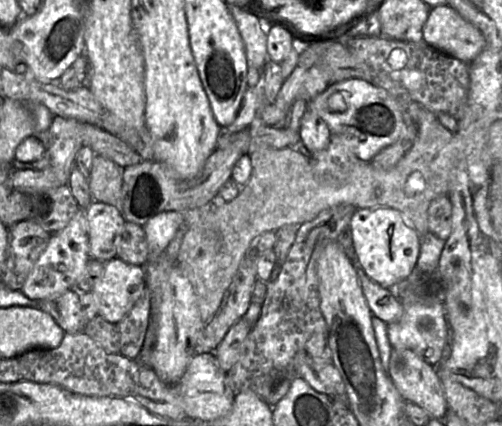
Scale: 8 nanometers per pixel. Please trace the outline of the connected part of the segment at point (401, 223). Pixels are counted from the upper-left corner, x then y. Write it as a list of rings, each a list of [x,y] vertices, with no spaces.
[[[389,207],[358,209],[352,216],[350,229],[358,261],[374,282],[392,289],[415,270],[421,237],[398,210]]]

